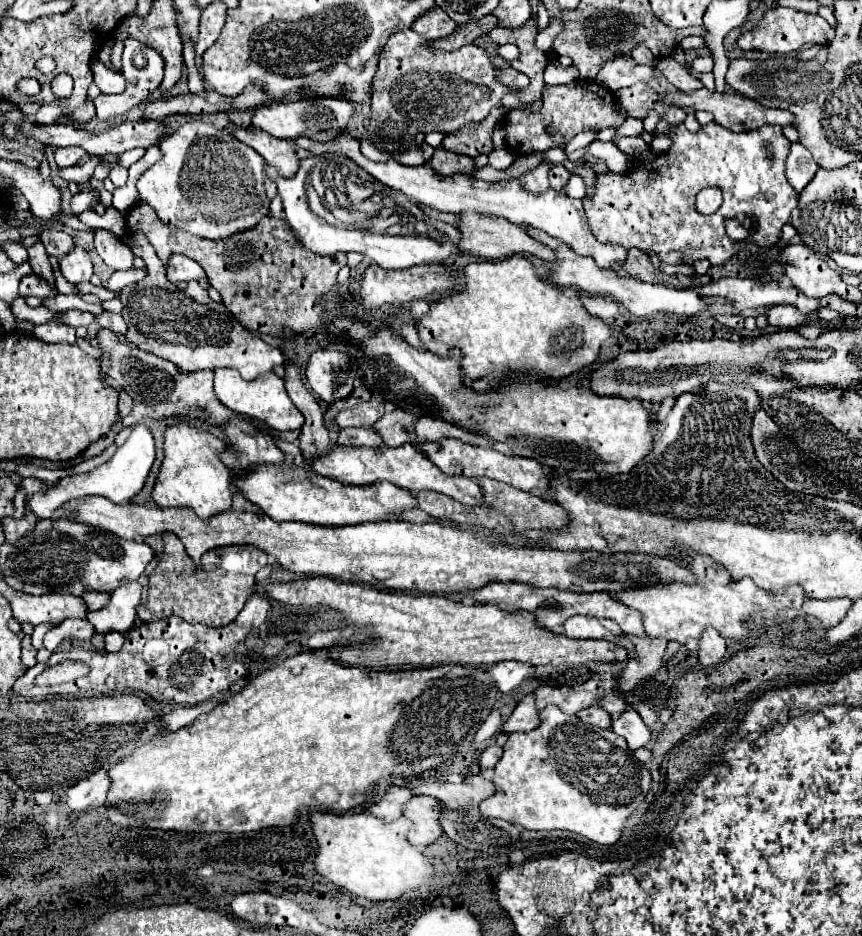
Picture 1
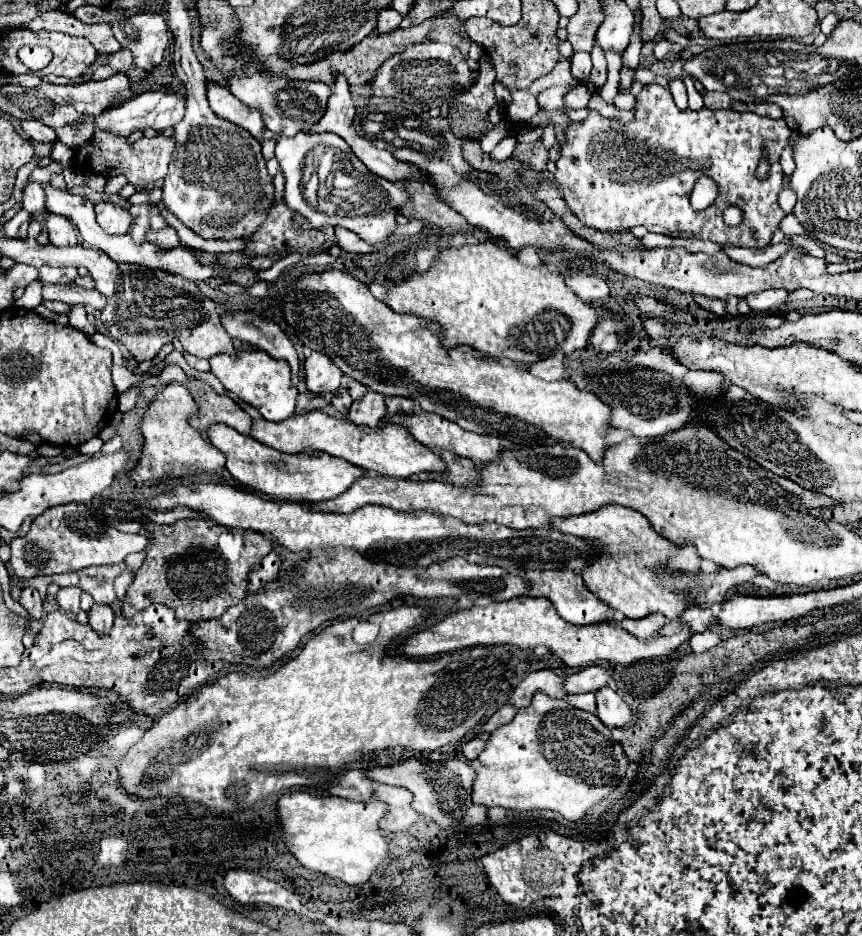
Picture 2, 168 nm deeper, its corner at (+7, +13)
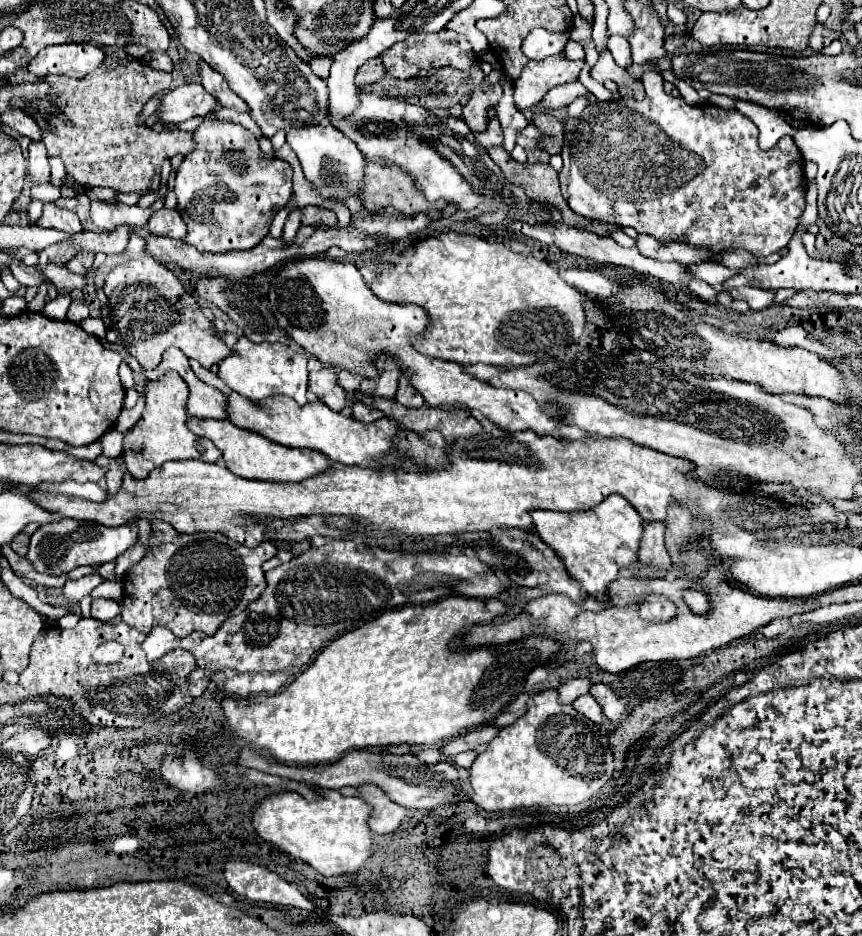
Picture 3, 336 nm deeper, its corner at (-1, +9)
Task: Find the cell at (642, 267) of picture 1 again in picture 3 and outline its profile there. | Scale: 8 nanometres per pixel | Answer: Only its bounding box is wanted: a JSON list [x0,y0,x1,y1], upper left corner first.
[488,147,620,235]

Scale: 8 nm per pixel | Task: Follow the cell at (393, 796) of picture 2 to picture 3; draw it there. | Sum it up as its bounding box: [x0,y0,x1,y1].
[360,785,408,835]

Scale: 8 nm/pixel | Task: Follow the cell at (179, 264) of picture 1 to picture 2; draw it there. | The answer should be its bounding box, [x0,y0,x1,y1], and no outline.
[146,225,180,247]

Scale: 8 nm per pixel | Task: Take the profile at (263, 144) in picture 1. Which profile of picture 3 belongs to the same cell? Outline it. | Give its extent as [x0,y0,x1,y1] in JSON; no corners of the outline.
[200,63,248,113]

